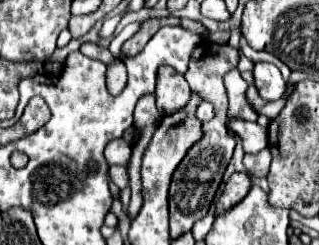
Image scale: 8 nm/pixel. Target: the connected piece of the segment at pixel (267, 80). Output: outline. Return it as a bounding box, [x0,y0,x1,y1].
[254,62,286,100]

